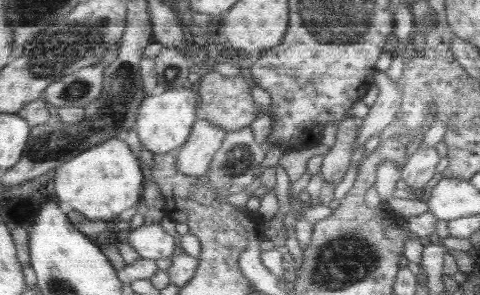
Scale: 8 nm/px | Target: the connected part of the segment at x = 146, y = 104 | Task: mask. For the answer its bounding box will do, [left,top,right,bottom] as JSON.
[135,87,197,154]

